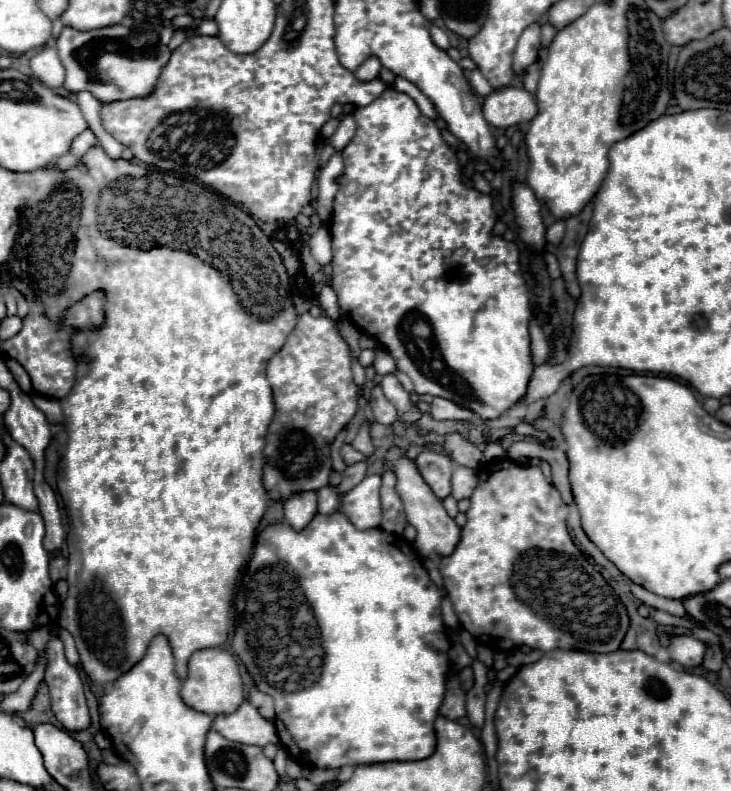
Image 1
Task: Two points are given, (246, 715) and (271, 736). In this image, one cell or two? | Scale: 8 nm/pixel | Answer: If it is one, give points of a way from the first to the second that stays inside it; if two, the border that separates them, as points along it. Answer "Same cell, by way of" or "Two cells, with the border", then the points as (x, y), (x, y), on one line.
Same cell, by way of (257, 723)

